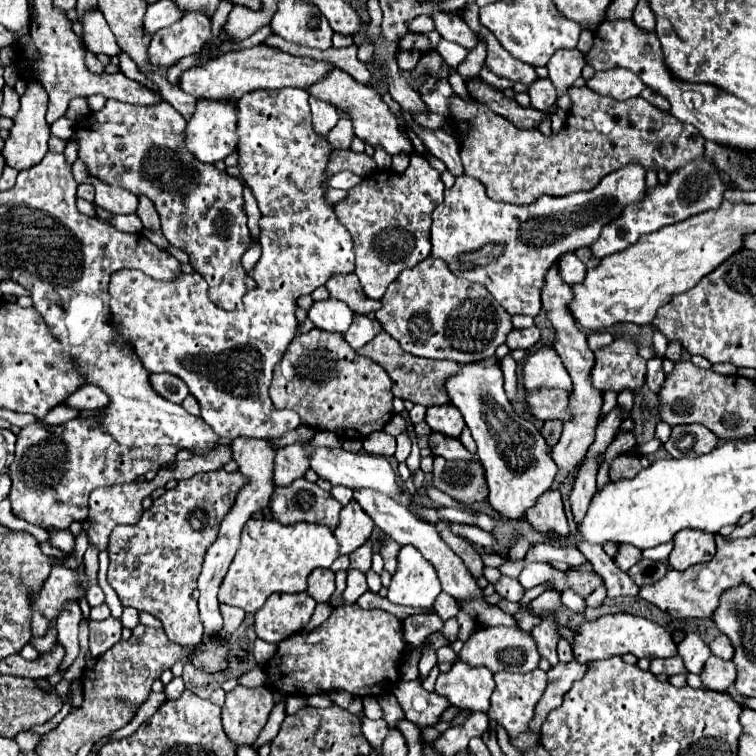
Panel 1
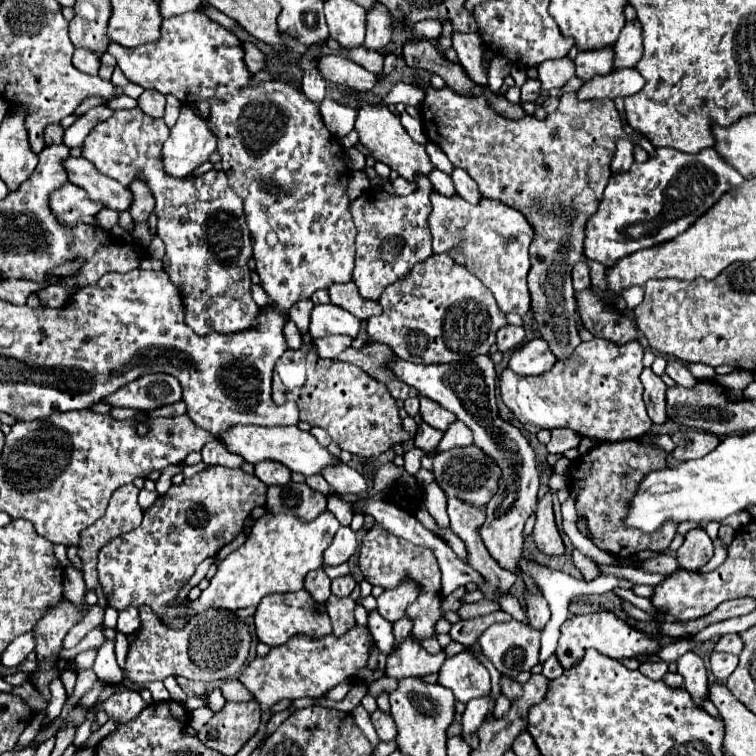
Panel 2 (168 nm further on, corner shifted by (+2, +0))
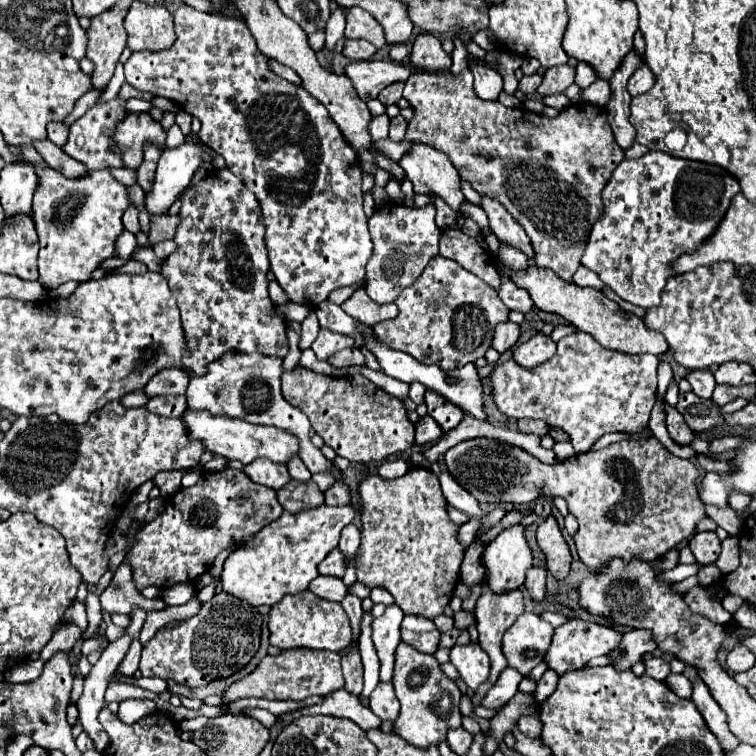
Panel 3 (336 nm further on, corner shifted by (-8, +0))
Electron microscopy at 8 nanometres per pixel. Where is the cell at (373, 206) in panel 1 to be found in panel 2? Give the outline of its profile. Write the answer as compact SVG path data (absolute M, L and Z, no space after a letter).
M416 174L414 184L416 190L408 196L392 196L384 190L370 190L350 204L350 214L358 228L352 280L358 286L362 298L378 300L386 286L404 278L414 264L426 260L432 254L428 214L432 210L430 196L434 188L424 174Z

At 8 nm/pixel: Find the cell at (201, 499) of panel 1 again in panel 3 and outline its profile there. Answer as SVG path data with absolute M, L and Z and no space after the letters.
M226 468L224 472L204 472L204 476L196 482L196 486L182 488L180 492L170 496L164 504L166 504L166 510L136 534L136 544L126 554L126 560L132 566L134 582L138 590L146 586L156 586L164 590L178 582L194 582L198 576L208 572L216 554L236 544L238 540L254 536L266 524L270 524L282 514L282 506L276 500L276 492L272 488L254 484L248 476L242 474L242 470L232 470L232 468Z

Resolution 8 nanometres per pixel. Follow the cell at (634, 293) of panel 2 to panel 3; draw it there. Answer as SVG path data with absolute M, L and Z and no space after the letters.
M646 152L636 160L624 158L602 190L604 212L590 230L580 264L596 272L600 280L610 286L622 300L644 310L654 308L660 304L660 294L668 278L676 276L676 272L672 270L676 258L696 252L716 232L718 224L732 204L732 198L738 192L740 184L736 182L736 178L724 174L724 170L720 170L718 166L676 158L666 152Z

